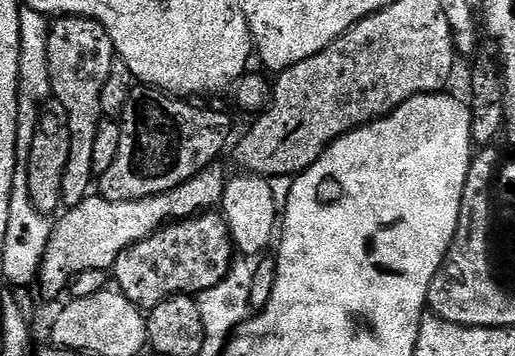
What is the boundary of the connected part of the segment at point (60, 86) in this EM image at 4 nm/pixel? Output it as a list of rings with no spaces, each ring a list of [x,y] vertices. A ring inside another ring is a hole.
[[[60,16],[51,23],[48,38],[50,91],[53,99],[64,106],[70,131],[68,166],[62,183],[62,202],[66,208],[80,206],[80,202],[91,195],[96,180],[92,170],[92,150],[96,146],[98,124],[104,119],[100,110],[100,90],[104,90],[104,82],[108,82],[108,74],[115,62],[112,38],[98,20],[88,16]]]

